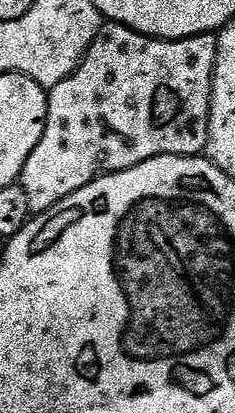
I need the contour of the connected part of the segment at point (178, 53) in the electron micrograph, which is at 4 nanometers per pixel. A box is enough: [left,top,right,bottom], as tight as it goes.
[18,22,216,213]

